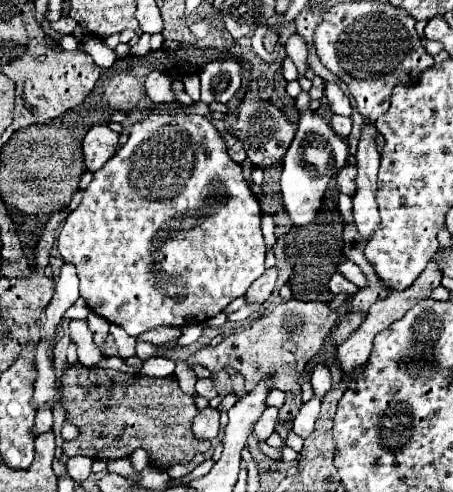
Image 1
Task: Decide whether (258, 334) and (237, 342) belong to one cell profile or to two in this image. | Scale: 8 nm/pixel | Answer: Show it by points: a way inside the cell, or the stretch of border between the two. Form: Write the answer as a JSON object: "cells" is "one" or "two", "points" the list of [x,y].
{"cells":"one","points":[[247,333]]}

